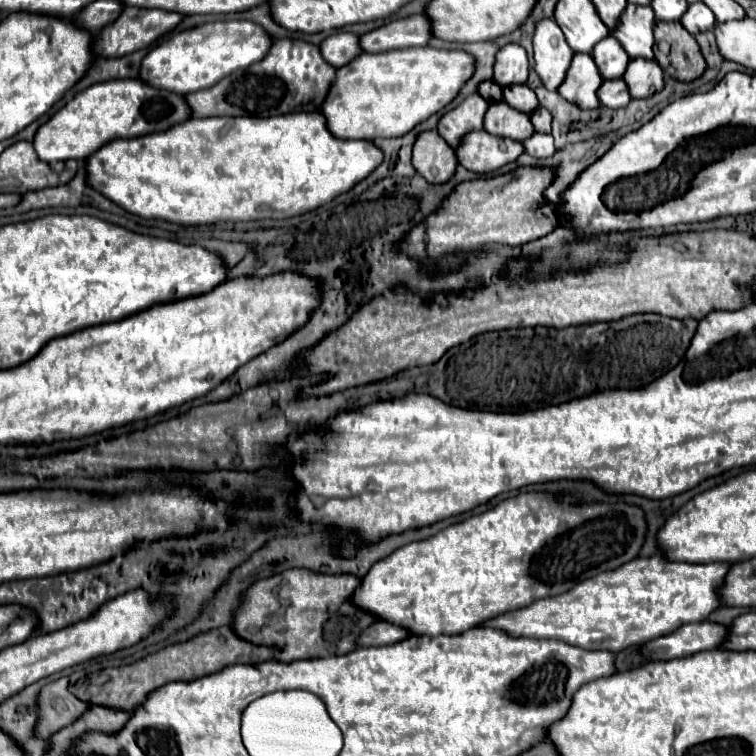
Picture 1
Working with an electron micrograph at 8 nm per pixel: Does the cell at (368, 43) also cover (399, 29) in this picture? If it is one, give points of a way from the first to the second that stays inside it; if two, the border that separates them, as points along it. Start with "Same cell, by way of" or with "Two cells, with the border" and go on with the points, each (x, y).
Same cell, by way of (372, 36)

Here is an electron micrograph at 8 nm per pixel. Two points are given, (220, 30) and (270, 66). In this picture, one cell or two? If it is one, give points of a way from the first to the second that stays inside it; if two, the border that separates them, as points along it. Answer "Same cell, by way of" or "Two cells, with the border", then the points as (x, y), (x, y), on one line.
Two cells, with the border (208, 89), (222, 81), (228, 74), (247, 68), (257, 61), (262, 61), (271, 48), (272, 39)

